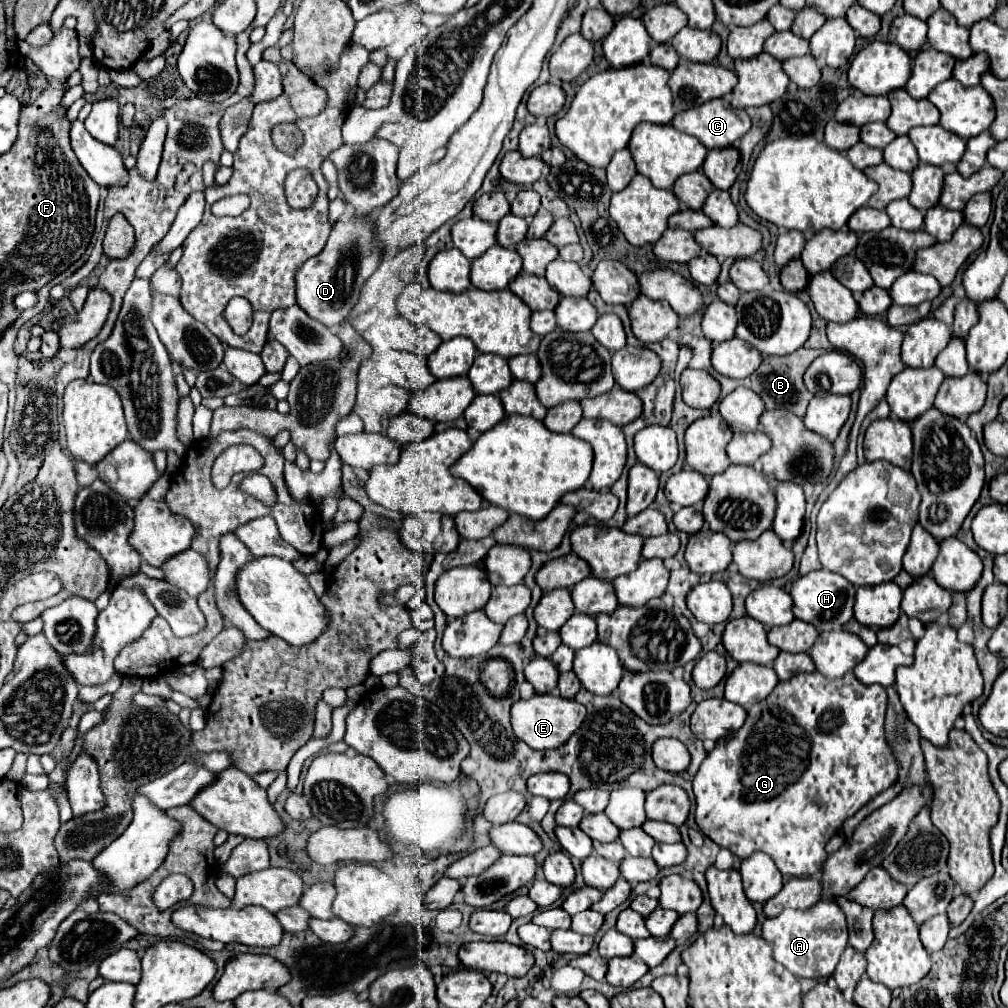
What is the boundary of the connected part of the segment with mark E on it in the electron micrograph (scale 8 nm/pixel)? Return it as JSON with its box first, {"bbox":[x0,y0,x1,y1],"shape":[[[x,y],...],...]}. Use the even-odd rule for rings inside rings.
{"bbox":[512,695,586,749],"shape":[[[534,695],[532,699],[516,701],[512,705],[512,729],[532,749],[556,749],[564,745],[570,735],[582,725],[586,717],[586,707],[574,699],[564,699],[556,695]]]}

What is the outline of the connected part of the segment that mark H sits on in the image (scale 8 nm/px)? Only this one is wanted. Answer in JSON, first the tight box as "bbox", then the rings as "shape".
{"bbox":[792,569,856,631],"shape":[[[818,569],[818,571],[808,573],[808,575],[800,577],[798,581],[794,581],[794,585],[792,585],[794,615],[796,615],[796,619],[802,619],[806,623],[820,627],[822,631],[836,631],[836,629],[842,629],[842,625],[854,617],[854,611],[852,611],[854,595],[856,595],[856,587],[848,585],[848,581],[844,581],[844,577],[840,577],[832,571],[826,571],[826,569]]]}

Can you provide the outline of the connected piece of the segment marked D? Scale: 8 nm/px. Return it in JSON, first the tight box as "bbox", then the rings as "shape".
{"bbox":[296,217,380,327],"shape":[[[352,217],[348,221],[338,221],[324,251],[308,259],[300,267],[300,273],[296,273],[298,305],[304,313],[326,327],[340,325],[348,317],[350,309],[358,301],[360,287],[380,263],[380,257],[372,257],[372,253],[368,253],[368,241],[372,241],[372,233],[368,233],[368,229],[372,229],[372,223],[368,219]]]}

